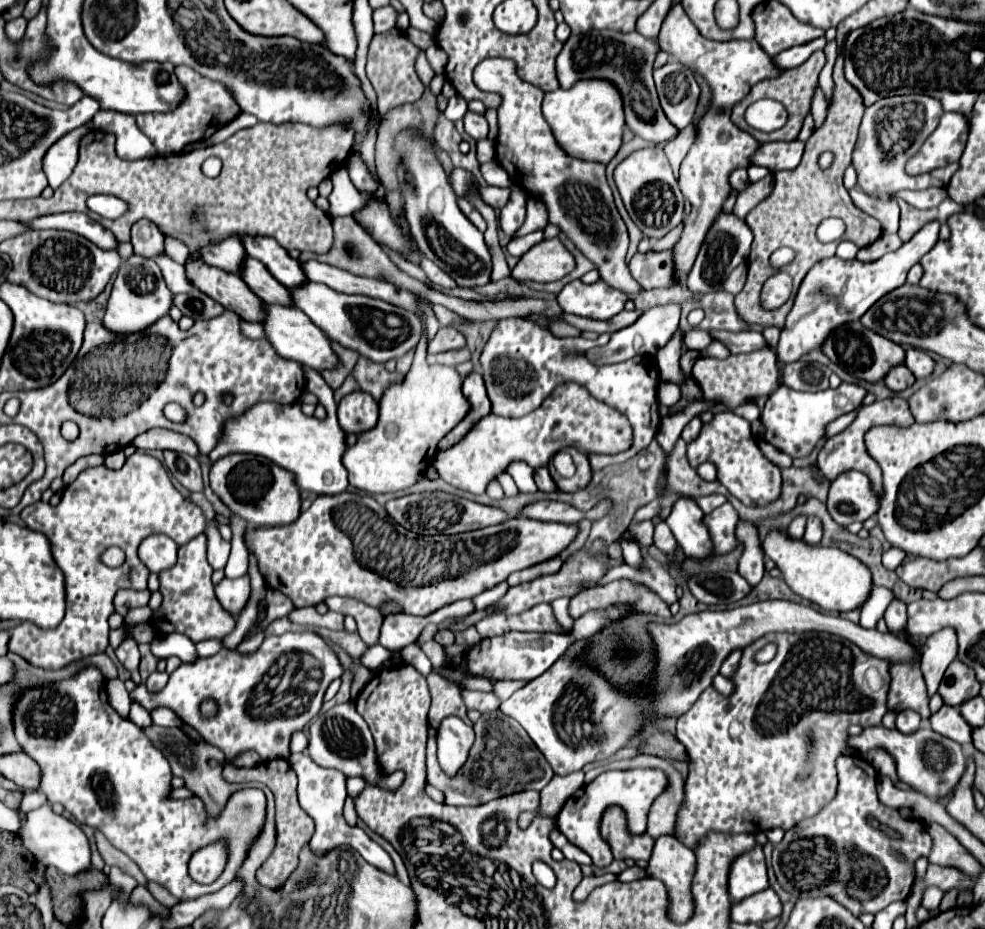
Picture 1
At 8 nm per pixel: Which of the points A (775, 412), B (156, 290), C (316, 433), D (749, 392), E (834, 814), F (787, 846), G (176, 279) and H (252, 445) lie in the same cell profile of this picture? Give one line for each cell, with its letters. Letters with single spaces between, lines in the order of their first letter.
A
B
C H
D
E F
G

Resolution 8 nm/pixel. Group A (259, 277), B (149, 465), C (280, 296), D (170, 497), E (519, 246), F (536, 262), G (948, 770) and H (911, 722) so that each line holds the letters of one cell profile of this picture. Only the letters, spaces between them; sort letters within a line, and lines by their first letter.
A C
B D
E
F
G
H

